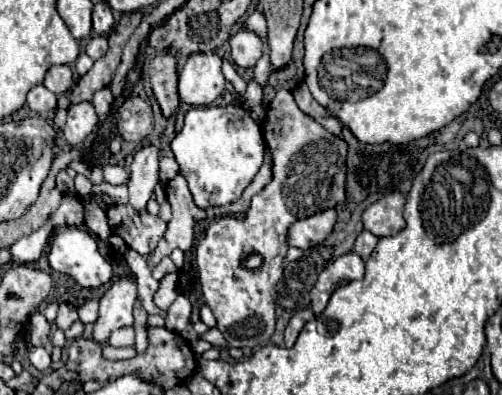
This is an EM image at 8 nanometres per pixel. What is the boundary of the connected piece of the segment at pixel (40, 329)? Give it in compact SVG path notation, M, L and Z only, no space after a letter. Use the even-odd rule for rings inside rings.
M34 312L30 317L30 330L31 343L33 346L44 346L50 340L50 324L44 315L40 312Z

